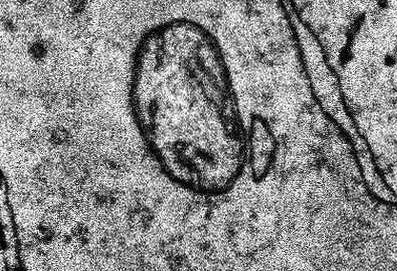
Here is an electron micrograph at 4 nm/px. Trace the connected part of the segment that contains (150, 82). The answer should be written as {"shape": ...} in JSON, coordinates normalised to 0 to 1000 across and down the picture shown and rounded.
{"shape":[[[438,85],[428,100],[403,107],[363,148],[363,170],[353,177],[353,203],[343,218],[343,303],[332,354],[343,365],[343,421],[353,443],[353,465],[373,502],[373,524],[383,535],[383,554],[403,583],[408,616],[443,668],[456,668],[461,683],[476,683],[481,697],[509,697],[516,712],[549,712],[557,697],[579,690],[589,661],[617,616],[630,616],[635,601],[635,506],[625,506],[627,476],[615,476],[615,446],[605,435],[605,387],[594,387],[594,328],[584,328],[584,284],[574,284],[574,225],[564,225],[564,207],[554,199],[554,166],[544,166],[544,148],[529,144],[499,100],[479,85]]]}

